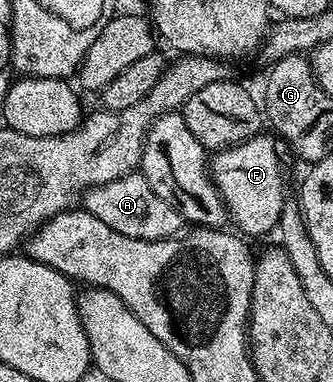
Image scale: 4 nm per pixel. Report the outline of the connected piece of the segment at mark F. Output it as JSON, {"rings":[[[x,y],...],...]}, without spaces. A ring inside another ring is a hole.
{"rings":[[[262,131],[243,143],[216,150],[209,161],[210,178],[213,186],[221,192],[221,198],[225,200],[228,216],[231,221],[238,225],[236,228],[249,239],[261,237],[264,233],[270,232],[272,234],[276,230],[283,207],[287,203],[287,197],[285,197],[285,173],[281,170],[281,153],[277,150],[279,141],[276,136],[273,136],[274,138],[268,137],[267,133]]]}

